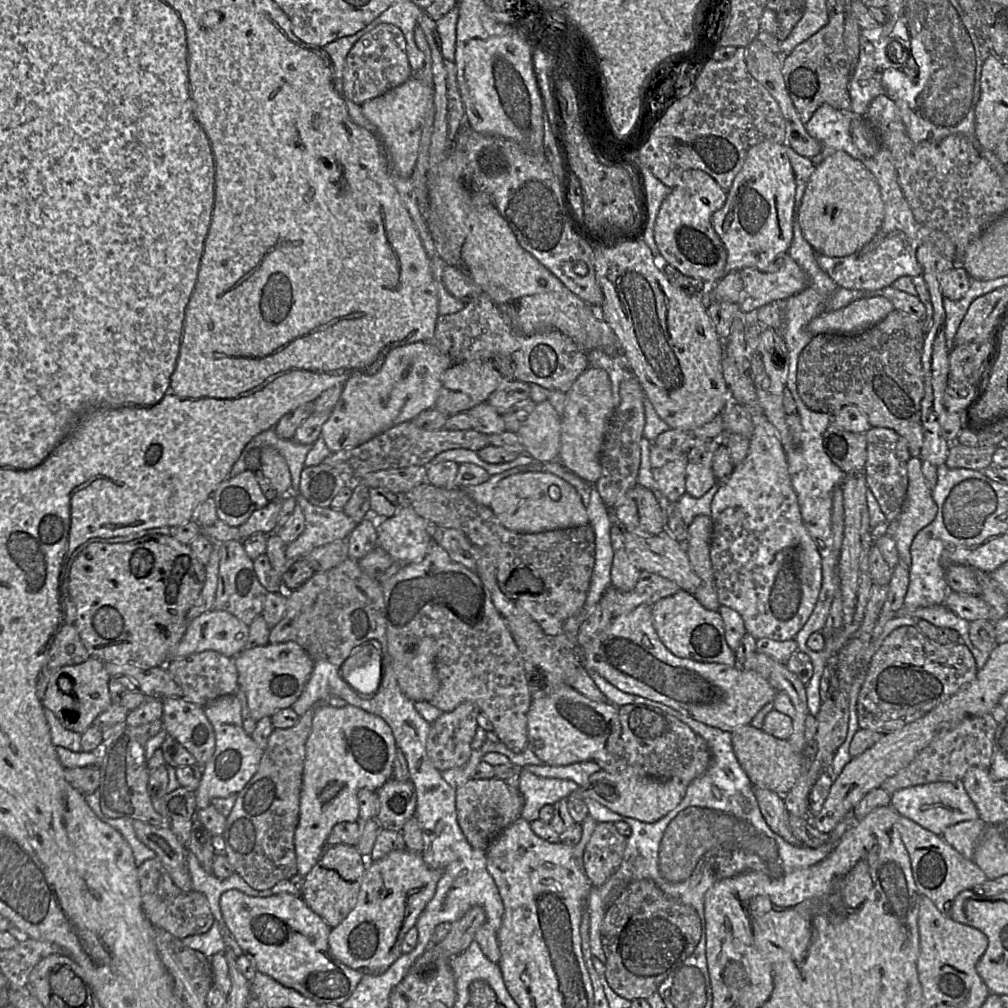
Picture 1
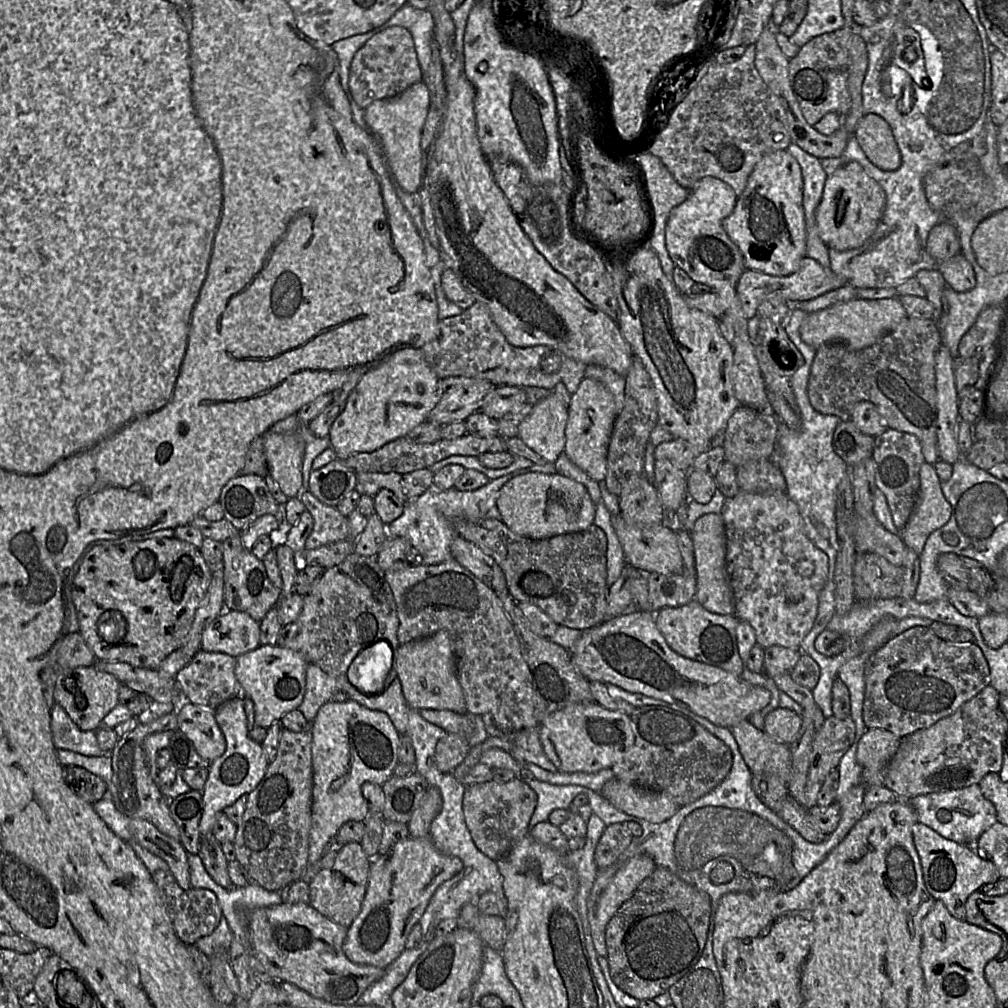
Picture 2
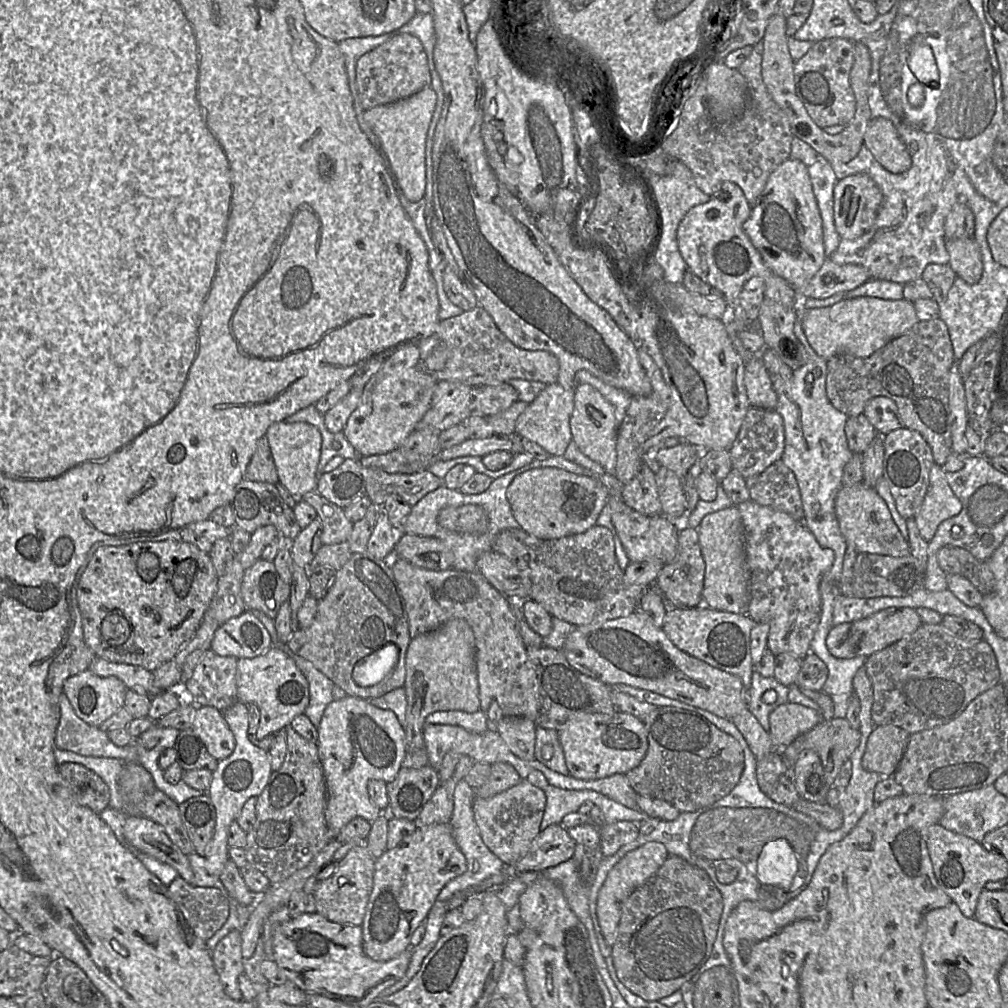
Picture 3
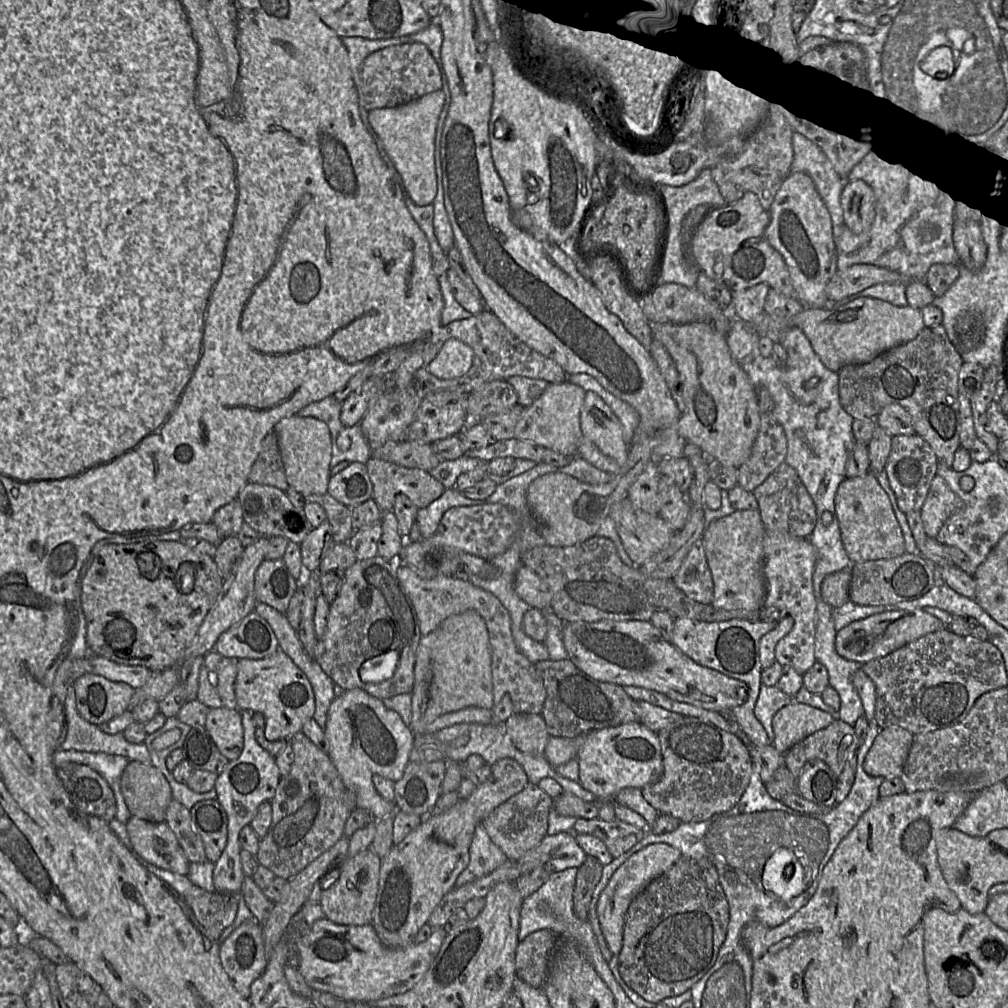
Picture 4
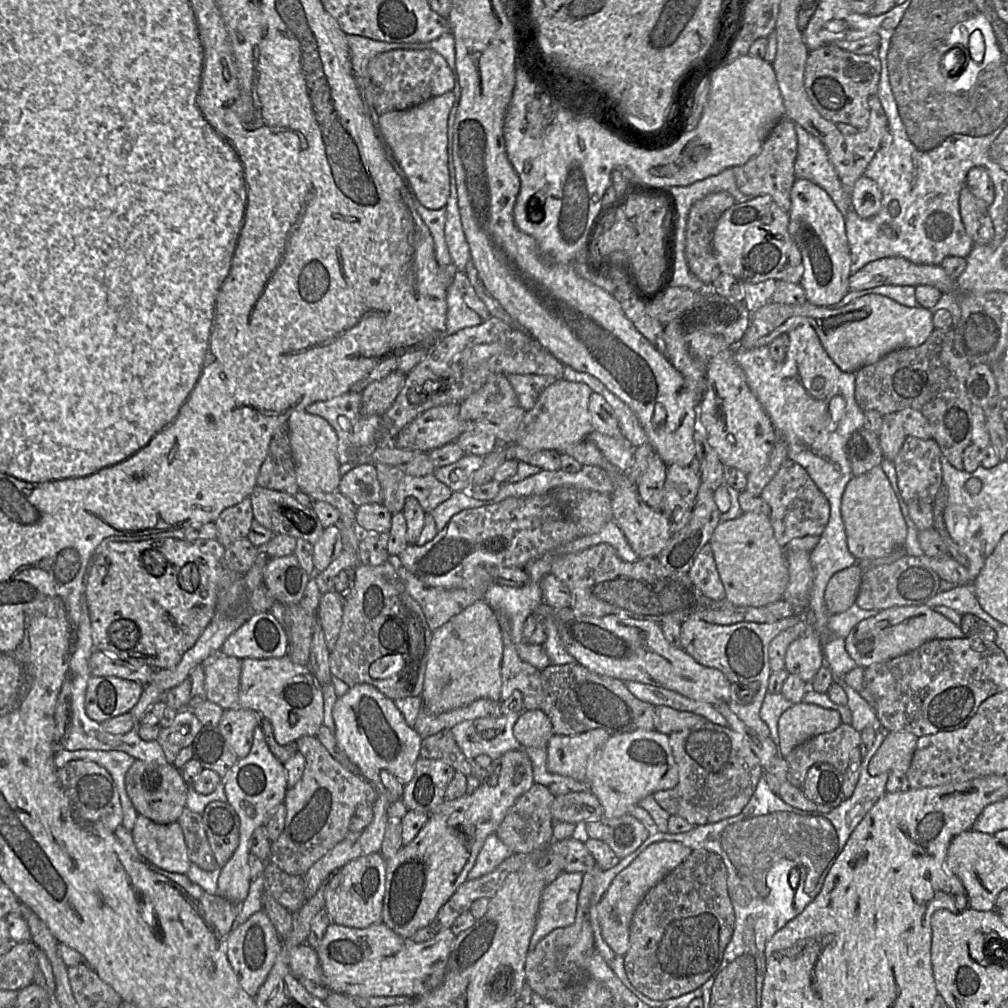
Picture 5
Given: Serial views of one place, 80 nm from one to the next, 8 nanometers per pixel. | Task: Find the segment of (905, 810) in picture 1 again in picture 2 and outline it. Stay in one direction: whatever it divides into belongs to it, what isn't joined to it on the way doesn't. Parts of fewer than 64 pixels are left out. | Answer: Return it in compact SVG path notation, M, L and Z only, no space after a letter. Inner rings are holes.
M979 785L928 793L907 800L918 815L918 821L941 836L959 844L974 846L979 837L998 822L994 804L985 798Z

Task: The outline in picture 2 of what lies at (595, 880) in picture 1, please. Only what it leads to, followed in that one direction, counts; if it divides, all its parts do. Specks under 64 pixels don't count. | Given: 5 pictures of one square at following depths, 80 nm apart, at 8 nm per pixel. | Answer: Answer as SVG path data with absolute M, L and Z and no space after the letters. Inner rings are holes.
M622 823L606 826L594 853L598 871L614 864L631 843L633 837L632 833Z

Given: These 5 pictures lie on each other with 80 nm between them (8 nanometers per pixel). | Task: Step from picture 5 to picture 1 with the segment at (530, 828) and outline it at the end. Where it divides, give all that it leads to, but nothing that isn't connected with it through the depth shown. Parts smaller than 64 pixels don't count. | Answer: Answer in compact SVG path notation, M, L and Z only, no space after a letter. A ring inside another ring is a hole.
M469 779L456 789L456 813L458 824L469 844L486 851L490 843L507 827L521 817L523 797L506 781L492 779Z

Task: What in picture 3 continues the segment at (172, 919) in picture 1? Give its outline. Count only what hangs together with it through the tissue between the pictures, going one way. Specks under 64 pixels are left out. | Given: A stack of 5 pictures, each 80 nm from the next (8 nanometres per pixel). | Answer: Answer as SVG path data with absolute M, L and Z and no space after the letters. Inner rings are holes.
M178 875L167 890L189 926L202 939L211 938L229 917L231 897L216 888L192 886Z

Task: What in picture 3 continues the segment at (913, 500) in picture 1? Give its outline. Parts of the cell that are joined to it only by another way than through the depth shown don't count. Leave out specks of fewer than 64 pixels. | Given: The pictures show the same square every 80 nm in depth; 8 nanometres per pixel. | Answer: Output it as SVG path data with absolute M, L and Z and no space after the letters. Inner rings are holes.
M934 465L929 474L929 486L924 500L914 518L922 538L930 542L938 527L958 515L960 500L948 485L941 466Z

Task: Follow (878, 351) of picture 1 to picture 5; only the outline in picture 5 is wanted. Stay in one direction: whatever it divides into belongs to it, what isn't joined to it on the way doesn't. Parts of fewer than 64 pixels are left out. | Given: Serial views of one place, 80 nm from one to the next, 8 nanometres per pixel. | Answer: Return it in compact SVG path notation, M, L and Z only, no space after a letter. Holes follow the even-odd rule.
M935 328L920 346L893 350L877 362L856 371L855 399L864 412L874 410L883 417L906 408L920 411L934 429L932 439L938 443L941 455L956 469L963 470L963 453L972 444L974 422L973 403L967 395L965 386L971 366L972 364L955 349L954 328Z

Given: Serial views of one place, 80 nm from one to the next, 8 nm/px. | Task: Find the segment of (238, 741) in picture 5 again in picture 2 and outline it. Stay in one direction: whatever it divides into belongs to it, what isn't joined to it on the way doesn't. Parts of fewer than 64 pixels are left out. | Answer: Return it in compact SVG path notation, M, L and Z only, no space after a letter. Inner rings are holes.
M186 703L177 706L174 712L177 730L192 741L200 756L212 762L225 752L225 737L215 719L214 709Z

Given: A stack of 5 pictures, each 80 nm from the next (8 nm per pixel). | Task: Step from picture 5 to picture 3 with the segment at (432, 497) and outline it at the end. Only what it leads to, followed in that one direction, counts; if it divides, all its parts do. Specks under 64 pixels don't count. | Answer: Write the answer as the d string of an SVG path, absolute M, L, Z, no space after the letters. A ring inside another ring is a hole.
M362 467L366 496L381 508L390 494L397 494L410 506L442 485L428 470L413 474L387 473L378 468Z

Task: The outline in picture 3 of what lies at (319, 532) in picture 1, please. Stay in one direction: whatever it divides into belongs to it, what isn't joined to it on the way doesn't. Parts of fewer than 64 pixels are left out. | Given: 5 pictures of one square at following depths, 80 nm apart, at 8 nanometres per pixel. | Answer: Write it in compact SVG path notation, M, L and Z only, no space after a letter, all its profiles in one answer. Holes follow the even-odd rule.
M310 492L302 497L303 502L312 506L317 512L322 529L320 542L322 546L347 542L352 525L344 514L344 509L328 501L317 492Z

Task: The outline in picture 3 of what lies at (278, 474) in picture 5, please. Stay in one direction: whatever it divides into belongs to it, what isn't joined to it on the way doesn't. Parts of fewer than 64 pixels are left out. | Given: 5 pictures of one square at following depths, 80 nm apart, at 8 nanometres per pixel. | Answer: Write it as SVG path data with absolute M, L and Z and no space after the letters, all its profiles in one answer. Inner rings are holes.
M267 437L257 442L255 452L246 468L244 479L278 484L279 478Z

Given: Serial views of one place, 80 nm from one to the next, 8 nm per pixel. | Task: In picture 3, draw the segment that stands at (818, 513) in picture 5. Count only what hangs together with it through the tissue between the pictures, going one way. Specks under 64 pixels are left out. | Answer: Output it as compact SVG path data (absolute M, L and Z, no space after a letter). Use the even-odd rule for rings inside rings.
M782 462L745 480L750 501L781 511L803 524L803 505L794 473Z

